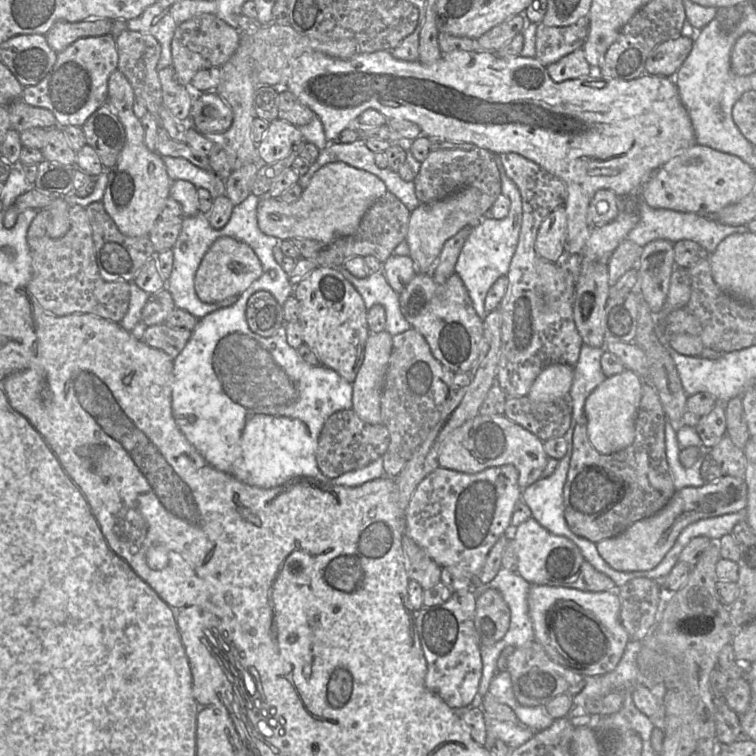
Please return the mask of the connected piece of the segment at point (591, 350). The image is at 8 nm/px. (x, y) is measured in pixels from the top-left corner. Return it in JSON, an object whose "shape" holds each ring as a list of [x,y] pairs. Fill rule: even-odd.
{"shape":[[[583,345],[579,360],[573,368],[574,380],[569,394],[572,399],[573,412],[570,427],[575,427],[584,414],[584,405],[588,396],[607,378],[601,368],[604,347]]]}

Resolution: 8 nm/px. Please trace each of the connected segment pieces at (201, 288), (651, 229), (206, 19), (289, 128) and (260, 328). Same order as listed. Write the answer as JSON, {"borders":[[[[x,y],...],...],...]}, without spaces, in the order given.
{"borders":[[[[220,237],[202,258],[195,273],[194,289],[202,302],[216,303],[230,296],[241,295],[263,273],[259,258],[247,244],[231,237]]],[[[643,199],[639,203],[640,219],[637,225],[629,232],[628,239],[636,242],[641,247],[658,239],[676,243],[682,240],[692,240],[700,244],[709,253],[715,251],[719,243],[729,235],[749,232],[747,225],[731,226],[717,222],[706,215],[677,212],[668,209],[655,209],[650,207]]],[[[202,14],[180,24],[171,42],[172,64],[180,84],[188,85],[199,70],[220,67],[236,52],[241,32],[214,14]]],[[[283,119],[273,120],[258,142],[260,160],[264,164],[275,163],[289,156],[303,143],[299,126]]],[[[264,290],[256,291],[249,297],[245,317],[250,330],[262,337],[273,336],[286,324],[282,306]]]]}

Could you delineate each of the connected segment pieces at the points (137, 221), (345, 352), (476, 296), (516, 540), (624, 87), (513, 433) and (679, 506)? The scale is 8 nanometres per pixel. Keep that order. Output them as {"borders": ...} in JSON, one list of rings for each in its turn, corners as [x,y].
{"borders":[[[[119,71],[112,73],[108,80],[107,103],[115,109],[125,128],[126,138],[115,164],[108,170],[108,181],[101,202],[120,232],[130,237],[148,235],[170,198],[173,183],[167,174],[163,157],[145,144],[144,126],[134,112],[135,100],[134,90],[127,78]]],[[[317,267],[294,286],[293,296],[300,305],[298,322],[302,326],[304,344],[316,354],[321,365],[353,383],[363,363],[370,332],[368,310],[359,292],[338,269]]],[[[500,163],[499,170],[502,183],[501,193],[502,195],[507,196],[510,200],[509,213],[504,219],[495,219],[490,216],[486,216],[484,219],[482,219],[471,231],[468,239],[466,240],[461,250],[455,266],[455,274],[457,274],[463,281],[468,291],[469,297],[472,300],[475,311],[481,317],[485,317],[486,314],[490,313],[486,312],[484,309],[484,301],[488,291],[500,277],[506,276],[508,273],[511,260],[515,254],[518,245],[519,234],[522,224],[523,211],[521,194],[515,183],[509,177],[507,177]]],[[[530,518],[511,530],[510,545],[516,556],[515,571],[530,585],[573,588],[586,592],[617,592],[617,586],[607,575],[597,571],[570,539],[554,535]]],[[[327,49],[326,54],[320,54],[318,58],[309,58],[309,64],[316,71],[300,72],[292,70],[282,72],[282,75],[275,75],[277,90],[288,90],[294,94],[304,105],[308,106],[318,116],[323,124],[325,137],[328,142],[337,141],[341,132],[348,129],[348,126],[360,115],[369,109],[376,109],[388,120],[409,120],[417,124],[422,132],[422,136],[438,136],[451,142],[472,143],[478,148],[486,149],[497,154],[518,154],[521,155],[560,178],[566,185],[567,198],[564,209],[567,215],[567,239],[566,251],[568,254],[581,253],[591,231],[591,225],[587,221],[589,205],[595,193],[600,189],[612,191],[617,197],[627,196],[643,188],[653,175],[664,166],[669,160],[680,152],[696,144],[695,133],[686,108],[682,104],[673,77],[662,77],[644,74],[633,80],[619,80],[602,77],[592,73],[582,78],[571,79],[563,82],[555,82],[551,79],[545,66],[536,58],[526,58],[522,56],[502,58],[498,53],[487,51],[453,51],[443,56],[432,64],[423,64],[420,61],[410,62],[396,59],[391,51],[381,50],[373,53],[358,53],[354,57],[346,60],[335,60],[338,57],[338,49]]],[[[503,414],[476,415],[454,430],[444,442],[439,455],[440,468],[475,474],[490,467],[513,465],[518,471],[518,484],[524,489],[542,478],[549,456],[537,436]]],[[[729,475],[706,481],[700,487],[678,489],[659,512],[638,520],[616,536],[597,542],[597,551],[602,559],[616,571],[632,572],[653,569],[661,562],[688,525],[701,519],[745,511],[747,492],[744,478]]]]}

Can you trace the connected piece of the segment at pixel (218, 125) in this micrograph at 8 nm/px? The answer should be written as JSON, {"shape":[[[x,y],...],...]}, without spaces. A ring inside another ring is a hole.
{"shape":[[[218,92],[196,93],[188,121],[199,133],[225,131],[232,125],[233,111]]]}

